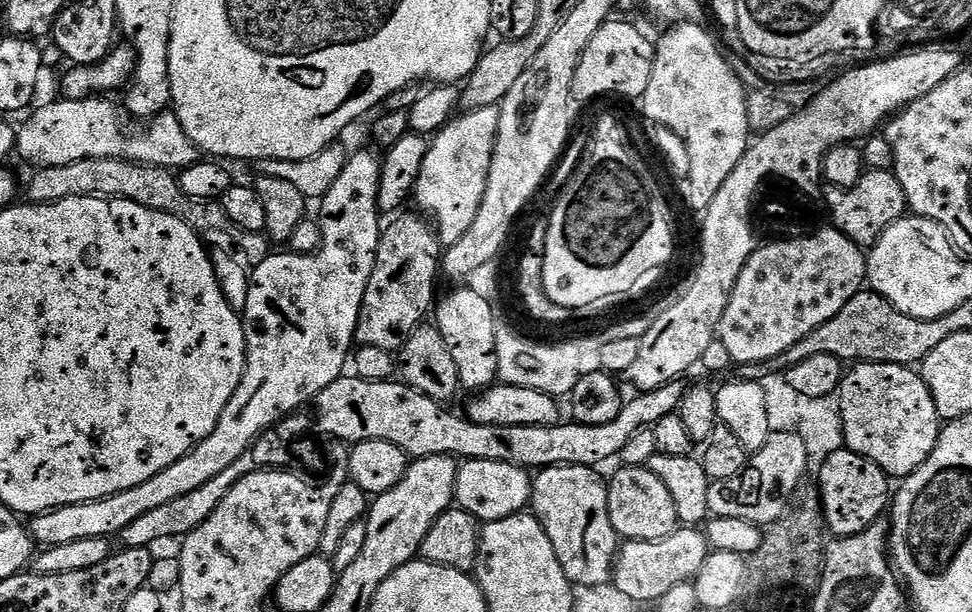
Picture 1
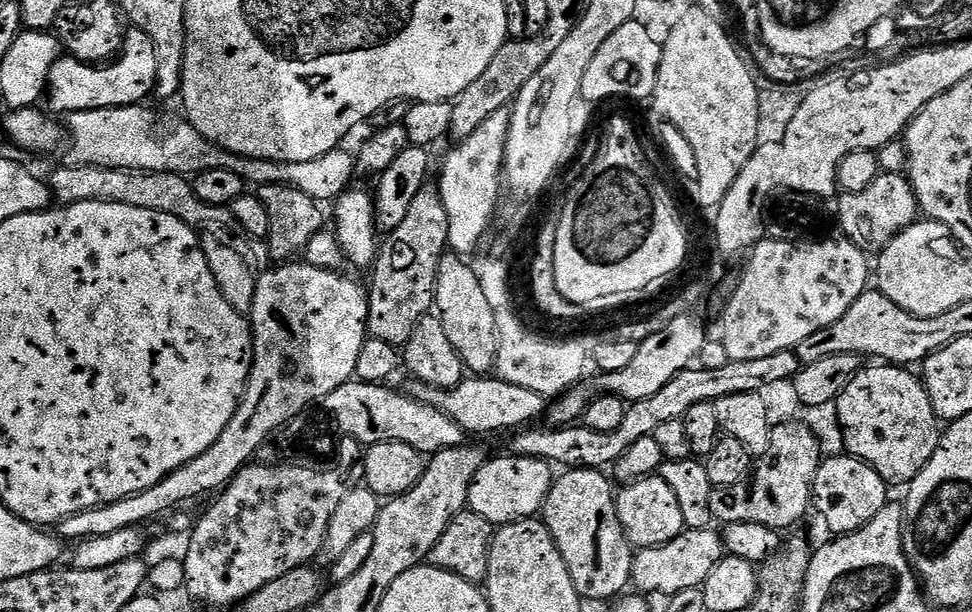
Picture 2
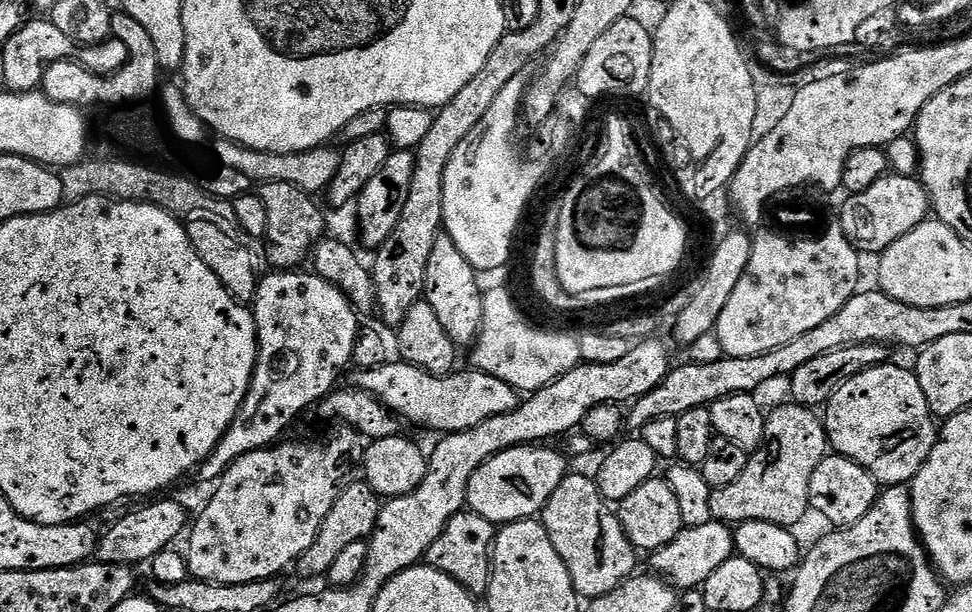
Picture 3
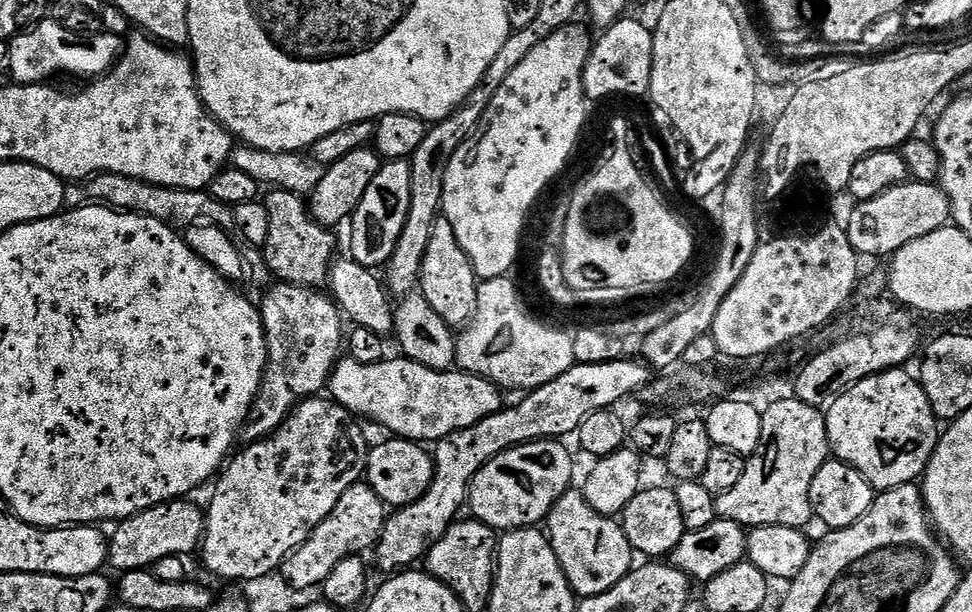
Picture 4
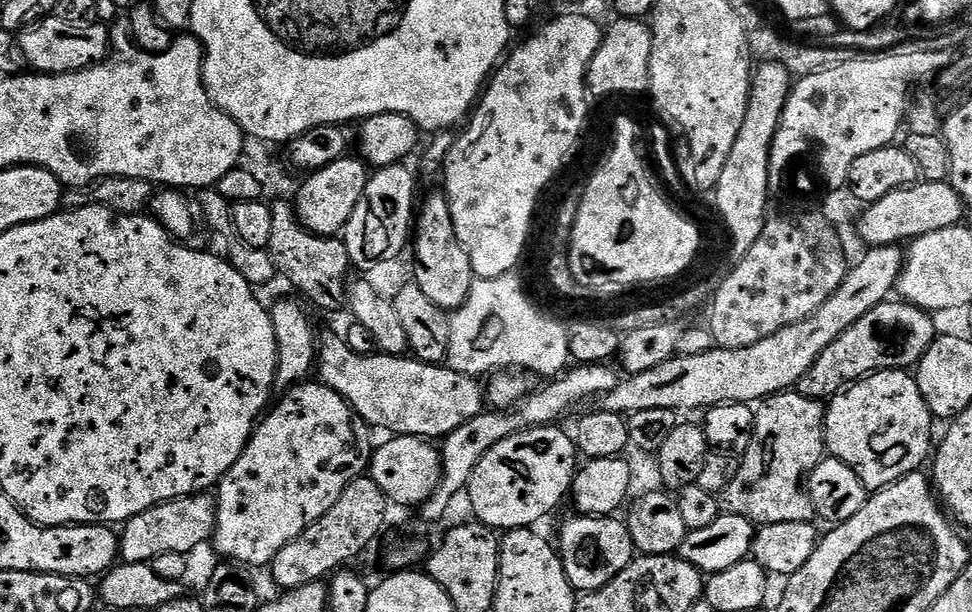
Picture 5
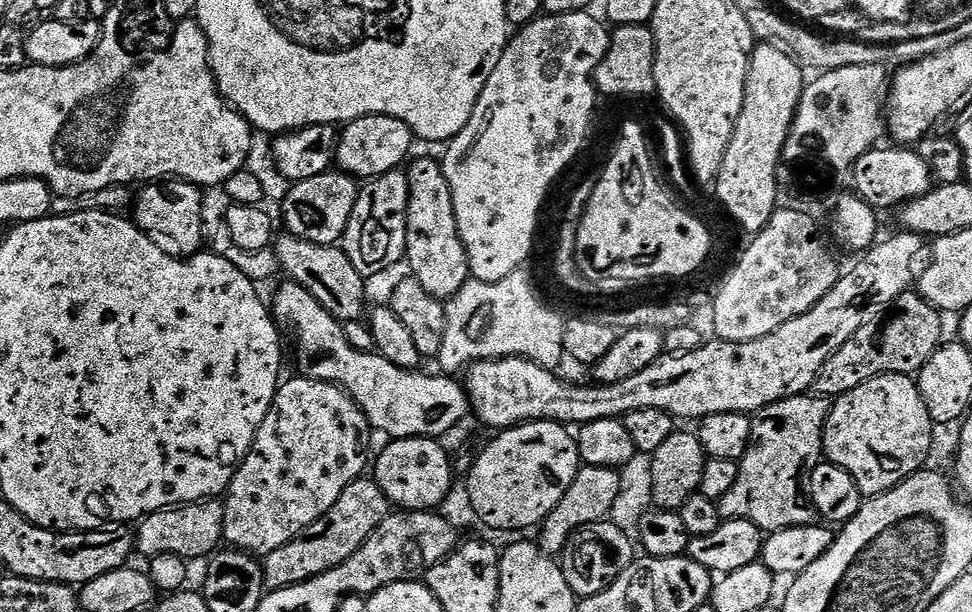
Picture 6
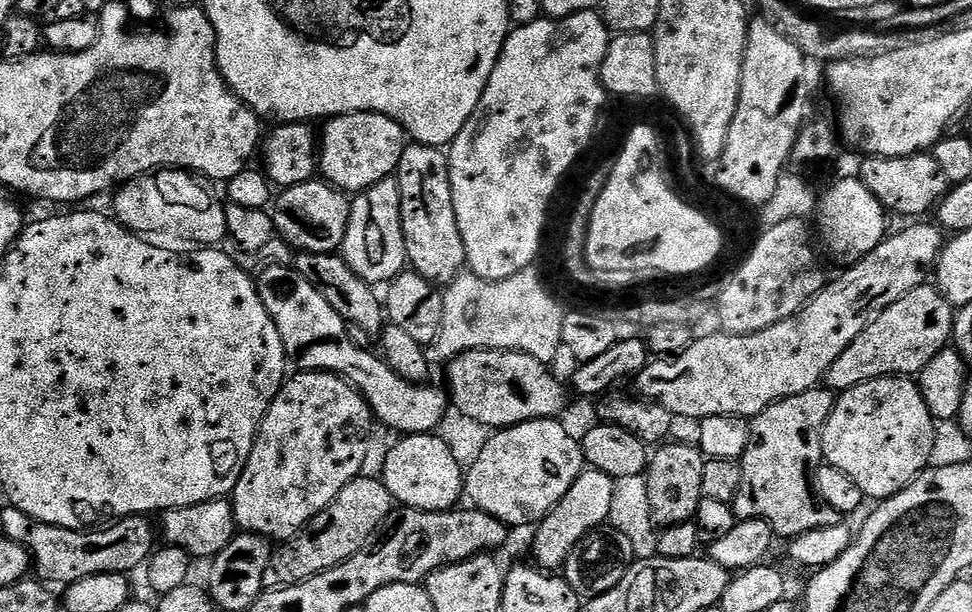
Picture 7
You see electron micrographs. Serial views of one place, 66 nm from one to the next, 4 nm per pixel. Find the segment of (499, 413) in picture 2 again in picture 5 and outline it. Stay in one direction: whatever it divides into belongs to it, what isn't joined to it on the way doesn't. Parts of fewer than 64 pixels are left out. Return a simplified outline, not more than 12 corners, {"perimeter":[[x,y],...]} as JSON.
{"perimeter":[[319,337],[315,375],[373,429],[443,438],[486,396],[444,364]]}

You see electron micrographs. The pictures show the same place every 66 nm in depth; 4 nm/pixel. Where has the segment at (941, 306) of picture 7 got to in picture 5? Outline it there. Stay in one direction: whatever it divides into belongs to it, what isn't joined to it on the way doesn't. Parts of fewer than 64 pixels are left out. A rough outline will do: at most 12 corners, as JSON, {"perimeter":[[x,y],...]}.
{"perimeter":[[885,302],[822,350],[798,391],[827,402],[866,376],[912,370],[938,329]]}

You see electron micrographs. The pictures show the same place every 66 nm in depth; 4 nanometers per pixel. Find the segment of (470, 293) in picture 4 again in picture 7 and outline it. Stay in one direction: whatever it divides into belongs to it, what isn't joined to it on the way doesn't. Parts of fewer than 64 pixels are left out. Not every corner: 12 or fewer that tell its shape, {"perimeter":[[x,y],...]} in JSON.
{"perimeter":[[409,143],[400,187],[411,271],[465,271],[444,148]]}

